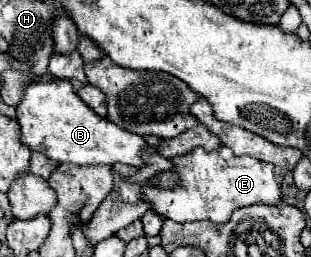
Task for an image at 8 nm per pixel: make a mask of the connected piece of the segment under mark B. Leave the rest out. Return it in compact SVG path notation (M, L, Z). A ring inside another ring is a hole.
M52 81L52 83L30 83L24 89L22 101L16 105L16 115L20 123L22 137L20 141L32 151L44 153L56 163L74 163L74 165L114 165L126 163L142 167L142 153L148 143L136 135L112 125L106 117L92 113L72 91L70 81Z

